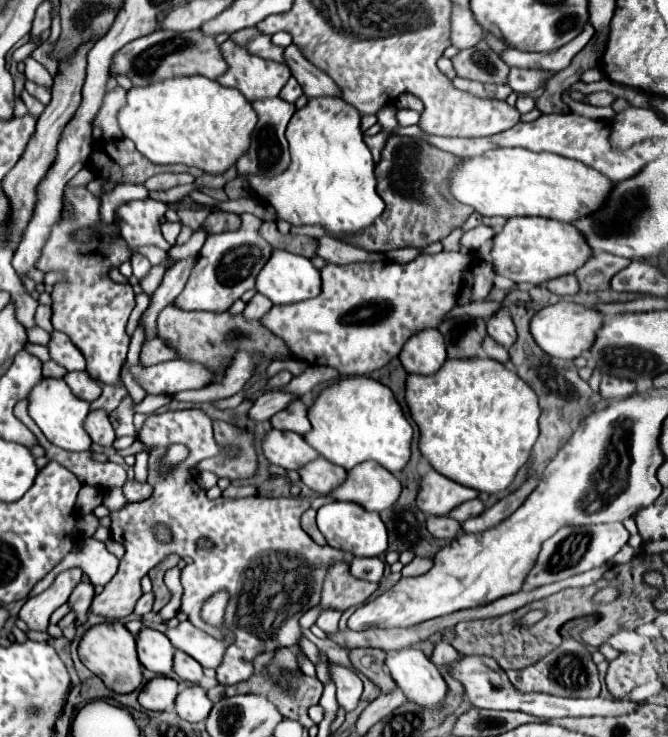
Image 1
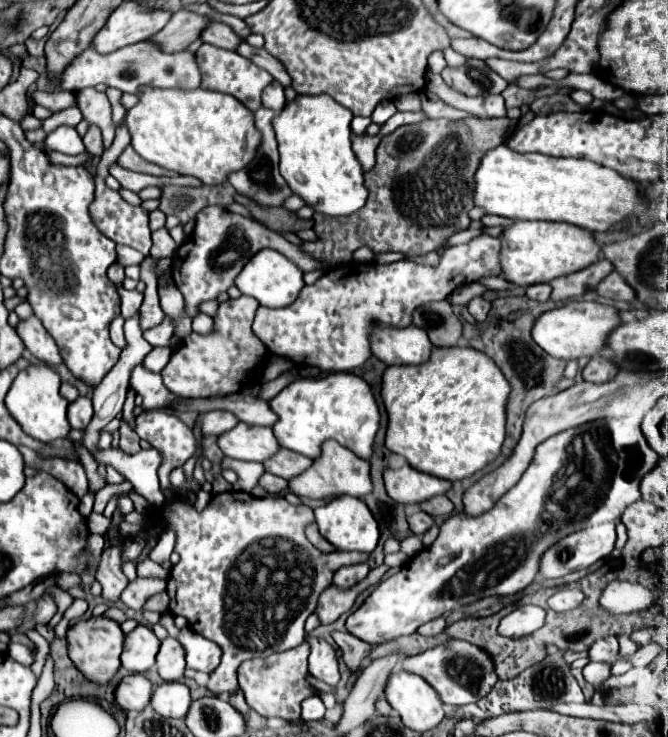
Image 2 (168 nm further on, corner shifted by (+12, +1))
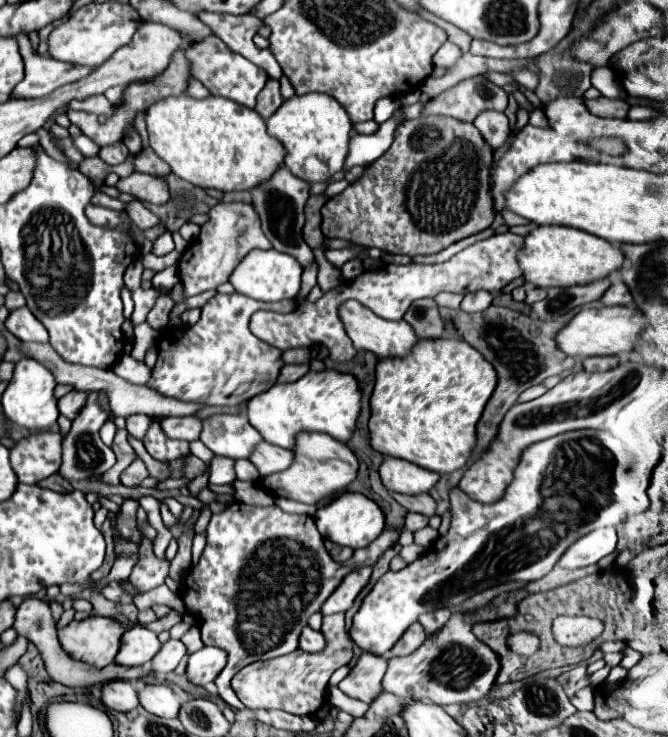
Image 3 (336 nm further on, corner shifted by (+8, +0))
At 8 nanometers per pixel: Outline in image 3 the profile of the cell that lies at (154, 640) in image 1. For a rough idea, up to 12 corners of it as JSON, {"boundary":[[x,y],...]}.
{"boundary":[[146,626],[128,628],[116,664],[144,666],[162,648]]}

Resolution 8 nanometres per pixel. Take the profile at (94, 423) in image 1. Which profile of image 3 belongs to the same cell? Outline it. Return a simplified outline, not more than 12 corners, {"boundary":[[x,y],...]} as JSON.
{"boundary":[[72,390],[58,400],[58,410],[74,420],[84,408],[86,392]]}

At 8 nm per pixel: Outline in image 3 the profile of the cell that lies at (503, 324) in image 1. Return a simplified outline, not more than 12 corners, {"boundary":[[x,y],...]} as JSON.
{"boundary":[[474,292],[464,296],[464,312],[484,312],[492,304],[492,294]]}

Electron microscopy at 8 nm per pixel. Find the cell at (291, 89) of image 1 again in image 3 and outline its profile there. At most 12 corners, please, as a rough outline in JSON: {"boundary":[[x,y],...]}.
{"boundary":[[268,80],[256,112],[268,120],[280,106],[280,82]]}

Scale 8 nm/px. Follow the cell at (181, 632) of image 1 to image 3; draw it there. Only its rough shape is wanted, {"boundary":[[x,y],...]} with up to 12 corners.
{"boundary":[[204,646],[188,658],[186,674],[198,686],[210,684],[226,666],[220,648]]}

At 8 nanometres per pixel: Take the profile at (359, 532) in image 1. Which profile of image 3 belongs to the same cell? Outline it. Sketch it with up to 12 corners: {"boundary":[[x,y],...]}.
{"boundary":[[346,492],[314,514],[326,540],[352,550],[372,544],[384,514]]}

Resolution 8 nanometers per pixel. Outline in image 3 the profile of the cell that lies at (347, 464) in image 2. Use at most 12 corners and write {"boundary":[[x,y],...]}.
{"boundary":[[300,434],[288,470],[262,478],[274,496],[320,504],[360,462],[326,434]]}

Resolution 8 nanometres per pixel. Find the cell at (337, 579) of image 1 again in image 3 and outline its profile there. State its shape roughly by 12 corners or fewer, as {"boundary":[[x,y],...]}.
{"boundary":[[344,612],[322,652],[252,662],[232,688],[246,708],[316,714],[352,660]]}

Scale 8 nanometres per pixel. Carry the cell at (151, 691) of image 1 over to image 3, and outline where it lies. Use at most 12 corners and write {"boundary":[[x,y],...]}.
{"boundary":[[112,680],[102,688],[102,702],[116,712],[140,706],[128,680]]}

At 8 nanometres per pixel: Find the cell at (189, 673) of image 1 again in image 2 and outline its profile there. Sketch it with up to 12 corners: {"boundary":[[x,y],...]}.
{"boundary":[[166,637],[156,657],[158,675],[178,681],[186,669],[184,647]]}

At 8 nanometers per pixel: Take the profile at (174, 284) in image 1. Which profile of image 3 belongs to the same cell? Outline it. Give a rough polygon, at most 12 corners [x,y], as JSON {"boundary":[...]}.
{"boundary":[[90,392],[62,442],[60,476],[104,474],[116,456],[100,438],[110,412]]}

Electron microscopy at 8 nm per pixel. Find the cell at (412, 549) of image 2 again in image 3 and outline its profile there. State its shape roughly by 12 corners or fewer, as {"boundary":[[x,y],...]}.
{"boundary":[[430,526],[414,532],[418,546],[430,548],[438,532]]}

